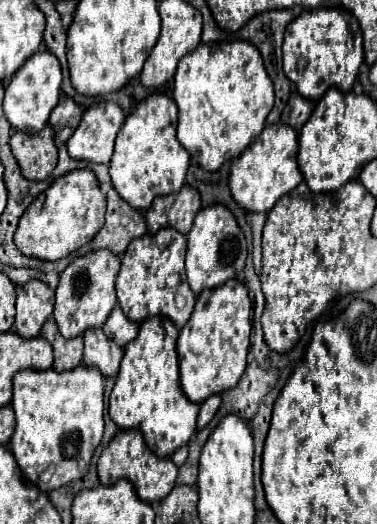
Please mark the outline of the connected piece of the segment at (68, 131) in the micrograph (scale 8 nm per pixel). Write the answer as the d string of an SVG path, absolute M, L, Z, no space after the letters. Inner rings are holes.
M62 96L56 104L56 110L50 114L50 126L56 130L56 146L66 144L66 140L76 130L82 118L82 108L68 96Z

